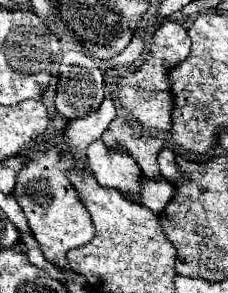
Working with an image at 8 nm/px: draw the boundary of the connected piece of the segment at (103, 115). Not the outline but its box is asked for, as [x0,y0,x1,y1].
[65,90,117,156]

